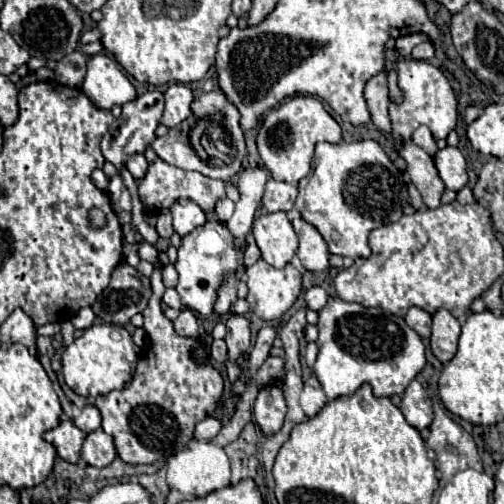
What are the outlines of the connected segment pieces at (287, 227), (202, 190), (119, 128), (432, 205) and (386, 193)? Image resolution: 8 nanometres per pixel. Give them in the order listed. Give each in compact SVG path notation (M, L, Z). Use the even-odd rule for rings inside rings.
M283 211L265 213L253 221L253 239L261 251L261 257L281 269L297 251L297 235Z
M155 159L153 163L149 163L149 169L145 171L143 179L135 179L137 183L137 189L139 189L139 199L143 203L143 207L151 207L155 209L157 213L161 209L171 209L171 205L179 199L189 199L193 203L197 203L207 215L213 215L213 209L215 209L215 203L219 199L225 199L227 197L227 183L221 181L221 179L211 179L211 177L205 177L197 171L183 171L175 165L169 165L165 163L163 159Z
M147 91L139 95L135 101L123 105L123 113L107 131L107 139L101 139L101 153L107 161L111 161L117 169L127 163L131 153L143 153L147 145L155 141L155 129L163 115L163 93L159 91Z
M407 141L399 151L399 155L407 161L407 171L411 173L411 181L419 189L425 205L429 209L437 209L441 205L445 183L441 181L433 159L413 141Z
M375 141L319 143L313 171L299 181L295 209L327 241L329 251L343 257L369 257L367 237L375 227L393 223L407 205L407 185L401 171L391 163Z

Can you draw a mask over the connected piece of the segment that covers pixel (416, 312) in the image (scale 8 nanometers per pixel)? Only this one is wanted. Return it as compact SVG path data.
M411 307L409 313L405 315L405 323L421 337L421 339L429 339L431 335L431 315L419 307Z

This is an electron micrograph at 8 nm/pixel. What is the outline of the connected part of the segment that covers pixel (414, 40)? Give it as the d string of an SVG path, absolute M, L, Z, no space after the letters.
M405 35L405 37L399 37L397 39L397 53L401 57L409 57L411 55L411 49L421 43L421 41L427 41L429 37L427 35Z

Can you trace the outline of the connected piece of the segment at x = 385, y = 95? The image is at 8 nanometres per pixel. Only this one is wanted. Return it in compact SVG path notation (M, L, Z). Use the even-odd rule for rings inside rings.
M381 71L379 75L373 75L367 83L365 83L365 101L371 113L371 121L385 131L391 131L391 121L389 121L389 91L387 91L387 73Z

